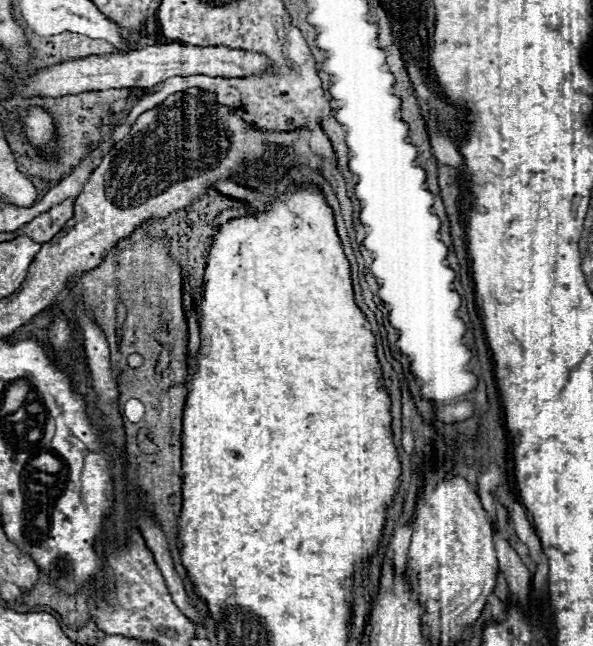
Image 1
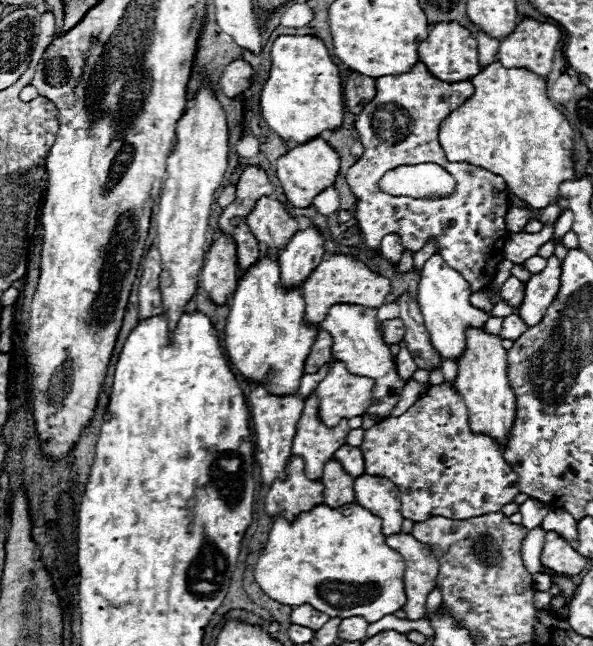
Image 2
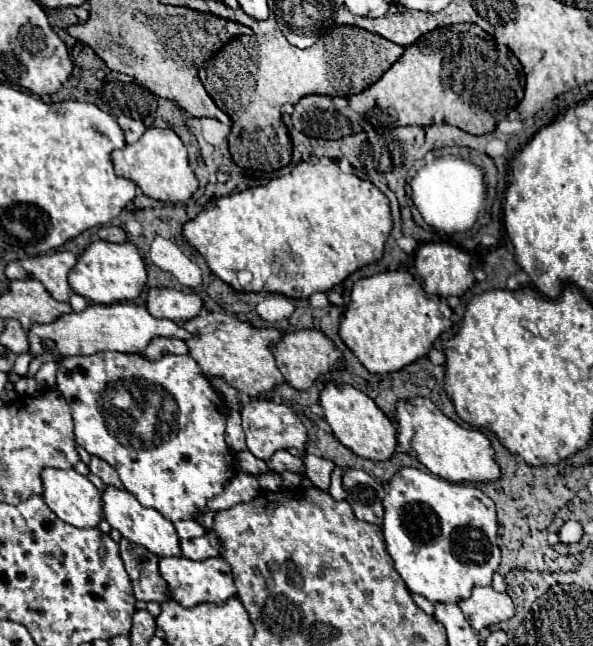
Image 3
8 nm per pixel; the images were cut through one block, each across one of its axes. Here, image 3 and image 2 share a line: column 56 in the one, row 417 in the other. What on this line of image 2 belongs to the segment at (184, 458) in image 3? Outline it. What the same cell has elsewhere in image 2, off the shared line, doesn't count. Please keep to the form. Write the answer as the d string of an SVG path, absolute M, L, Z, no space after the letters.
M336 304L330 308L328 316L320 324L322 330L326 330L334 344L332 344L332 356L338 362L344 362L348 372L356 376L368 376L374 380L374 392L372 392L372 404L366 408L366 414L376 416L380 420L388 418L392 408L398 404L400 394L406 386L406 380L400 380L396 370L396 358L390 352L390 344L384 342L382 336L382 320L378 318L376 308L364 308L364 306L352 306L352 304Z

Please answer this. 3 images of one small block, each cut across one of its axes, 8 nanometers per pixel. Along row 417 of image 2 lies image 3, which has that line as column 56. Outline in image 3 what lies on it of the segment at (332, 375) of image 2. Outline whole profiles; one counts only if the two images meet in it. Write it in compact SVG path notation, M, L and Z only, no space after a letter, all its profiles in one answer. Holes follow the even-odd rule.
M118 302L118 304L108 304L108 306L90 304L86 310L78 314L76 312L62 314L58 320L50 324L34 324L34 328L28 330L30 354L34 358L42 354L60 354L62 358L66 358L66 356L78 356L78 354L94 354L102 350L142 354L148 342L156 336L188 340L192 334L172 320L160 320L160 318L150 316L146 306L128 304L128 302ZM44 340L52 340L54 346L46 346Z

